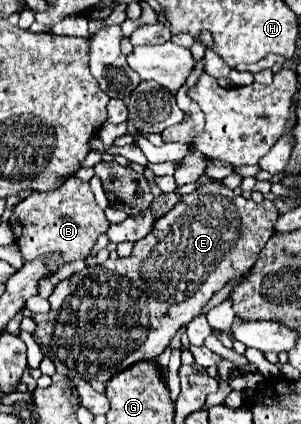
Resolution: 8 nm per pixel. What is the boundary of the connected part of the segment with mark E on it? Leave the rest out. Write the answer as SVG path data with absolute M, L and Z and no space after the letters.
M202 176L200 182L202 186L194 194L182 196L176 208L160 218L144 240L134 244L134 252L128 258L118 258L118 276L112 266L100 266L98 276L82 278L74 274L68 278L72 286L68 280L62 280L54 288L48 298L50 312L32 316L36 322L32 338L42 348L44 356L54 362L56 372L72 380L98 380L106 384L114 374L142 360L156 360L182 324L194 320L202 306L226 282L244 276L256 264L266 240L274 234L274 220L278 218L276 206L272 202L256 204L254 200L246 200L208 176Z

